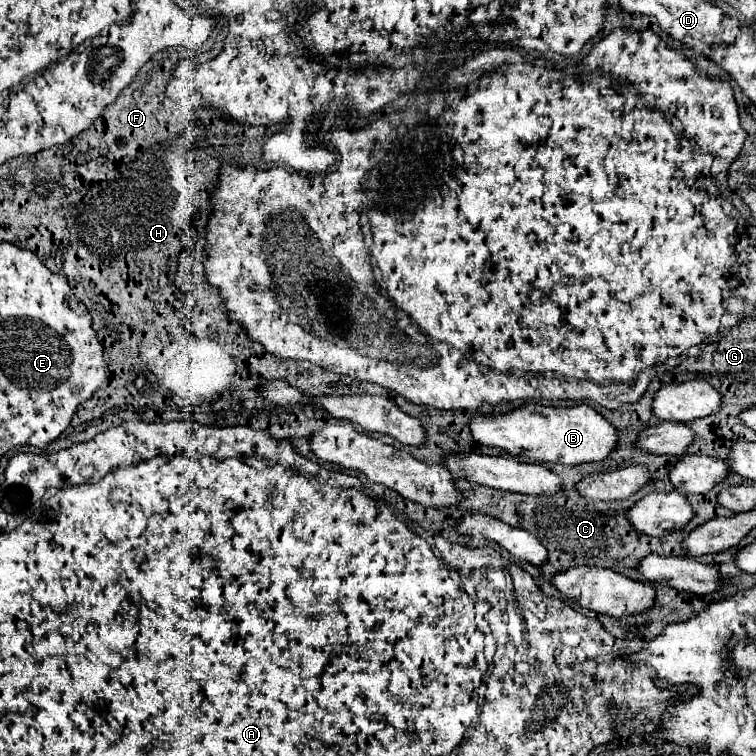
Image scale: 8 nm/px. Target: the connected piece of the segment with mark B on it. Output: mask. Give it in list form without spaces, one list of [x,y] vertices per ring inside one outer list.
[[[528,404],[504,414],[476,414],[470,418],[468,428],[476,442],[508,452],[510,456],[526,456],[536,462],[558,462],[558,464],[584,464],[604,460],[616,448],[614,426],[588,404],[572,408]]]

